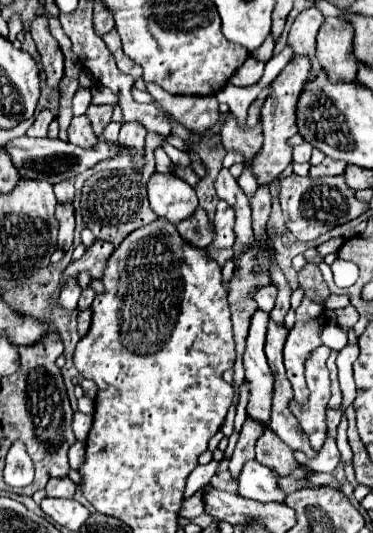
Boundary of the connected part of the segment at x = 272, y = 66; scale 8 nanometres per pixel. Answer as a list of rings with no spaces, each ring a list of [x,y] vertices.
[[[283,48],[279,54],[275,54],[275,56],[265,64],[265,74],[263,74],[263,78],[261,78],[261,84],[263,84],[263,86],[269,86],[271,80],[273,80],[275,76],[279,76],[279,72],[287,66],[287,62],[291,60],[291,56],[293,56],[293,50],[289,50],[289,48]]]

